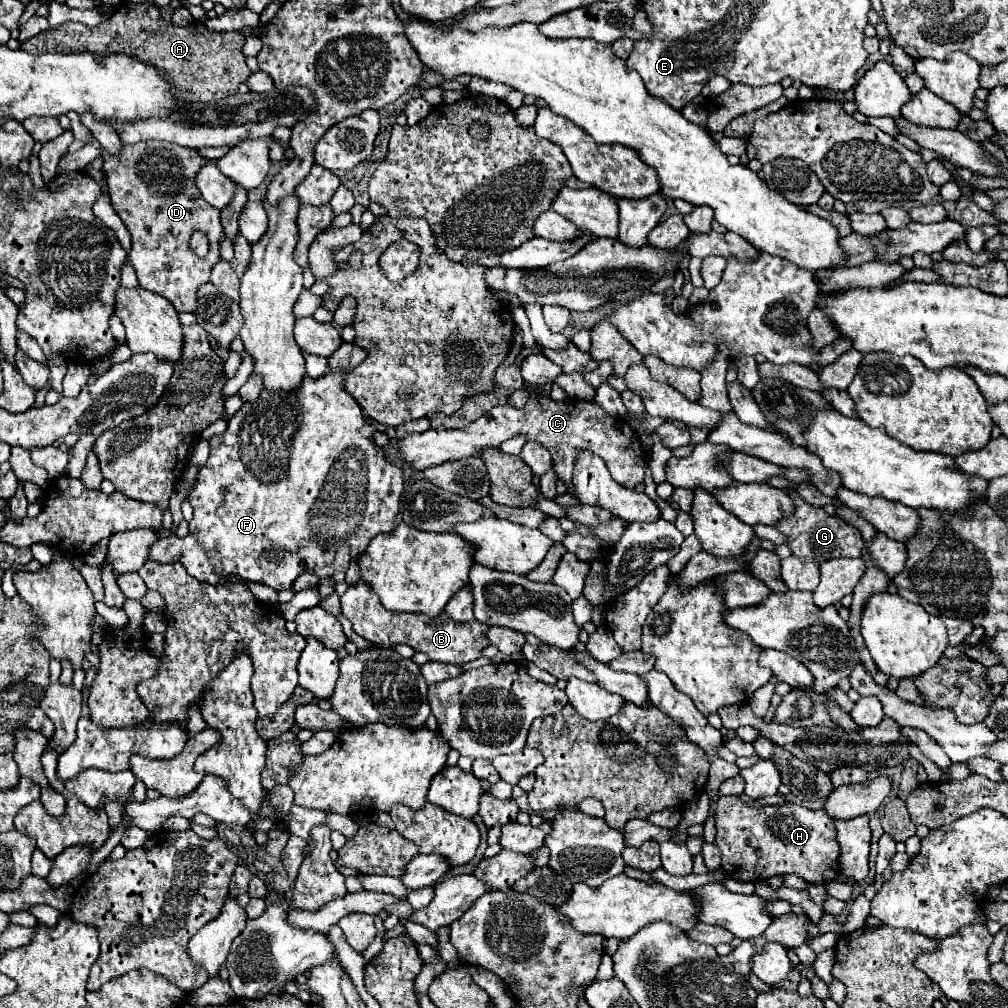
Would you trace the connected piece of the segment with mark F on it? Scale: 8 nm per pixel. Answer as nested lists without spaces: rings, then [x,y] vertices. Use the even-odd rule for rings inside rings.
[[[331,371],[319,379],[311,379],[311,377],[303,377],[301,385],[285,395],[281,395],[279,391],[269,391],[269,389],[261,389],[259,397],[255,401],[245,401],[243,407],[229,419],[227,423],[227,431],[221,435],[211,437],[211,455],[205,467],[199,469],[197,475],[197,483],[189,493],[189,501],[193,505],[193,519],[189,523],[189,533],[187,537],[165,537],[159,539],[153,547],[151,547],[151,559],[159,561],[159,563],[175,563],[179,561],[189,575],[193,575],[199,581],[207,581],[211,585],[215,585],[221,577],[231,577],[237,575],[245,581],[255,581],[255,583],[263,583],[269,585],[275,591],[283,591],[283,589],[291,589],[291,585],[295,583],[295,579],[303,573],[313,573],[319,579],[325,577],[333,577],[335,581],[343,581],[345,579],[345,571],[349,569],[349,563],[353,557],[359,557],[361,553],[365,553],[369,541],[377,535],[377,533],[387,533],[395,527],[395,517],[399,513],[401,507],[401,497],[405,491],[405,477],[401,467],[397,467],[395,463],[387,461],[385,453],[381,447],[375,445],[373,441],[373,433],[375,427],[371,423],[365,421],[361,407],[357,405],[357,401],[345,391],[345,375],[347,371]]]

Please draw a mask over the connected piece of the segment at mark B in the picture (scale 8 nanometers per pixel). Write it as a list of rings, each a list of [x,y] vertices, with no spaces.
[[[361,579],[355,585],[351,585],[345,591],[345,595],[341,595],[341,611],[353,623],[353,631],[369,643],[383,647],[405,643],[411,645],[415,651],[425,653],[431,661],[439,663],[463,665],[467,661],[481,657],[481,651],[491,645],[487,639],[489,627],[475,619],[457,623],[451,617],[447,617],[445,611],[439,617],[427,617],[423,613],[391,613],[383,609],[379,597],[371,591],[371,585],[367,585],[367,581]]]

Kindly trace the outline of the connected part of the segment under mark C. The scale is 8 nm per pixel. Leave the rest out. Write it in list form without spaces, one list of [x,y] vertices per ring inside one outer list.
[[[527,383],[525,389],[529,393],[529,399],[523,409],[515,409],[511,405],[493,407],[489,413],[481,415],[477,421],[473,421],[465,429],[453,429],[453,431],[429,429],[425,433],[413,433],[413,435],[401,439],[399,451],[401,451],[403,459],[413,469],[423,471],[427,467],[441,465],[445,461],[457,461],[463,457],[479,455],[487,447],[499,449],[503,441],[507,441],[515,435],[525,435],[527,441],[541,443],[545,449],[549,449],[549,453],[553,457],[555,473],[567,485],[569,495],[573,495],[571,471],[573,471],[575,455],[581,449],[589,449],[589,451],[597,453],[605,461],[611,477],[621,487],[633,489],[637,483],[643,481],[647,457],[641,449],[637,435],[633,437],[633,429],[627,425],[627,421],[623,417],[613,417],[613,415],[605,413],[605,409],[601,409],[597,403],[589,403],[589,401],[571,399],[571,401],[557,403],[539,385]]]

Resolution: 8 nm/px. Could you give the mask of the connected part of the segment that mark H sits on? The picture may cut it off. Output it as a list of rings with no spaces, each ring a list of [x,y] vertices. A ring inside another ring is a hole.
[[[721,795],[715,805],[715,845],[721,851],[721,869],[727,877],[737,881],[767,881],[773,875],[793,873],[807,883],[827,885],[839,877],[839,845],[835,841],[835,827],[825,811],[811,811],[795,803],[767,805],[759,809],[747,807],[739,797]]]

